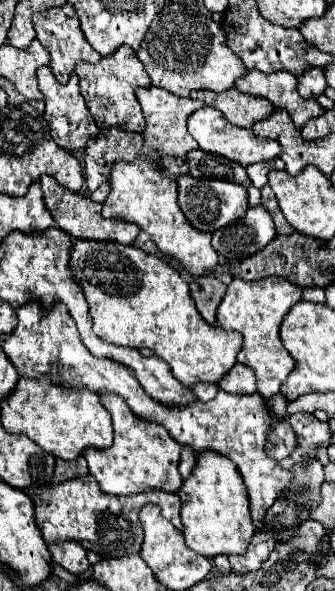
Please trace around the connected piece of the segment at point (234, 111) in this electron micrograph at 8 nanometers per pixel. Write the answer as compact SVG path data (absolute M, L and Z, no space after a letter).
M237 88L227 90L225 94L197 90L191 98L203 100L207 106L217 108L231 124L241 128L251 128L255 122L269 118L275 110L269 102L265 102L265 98L249 98L249 94L241 94Z

